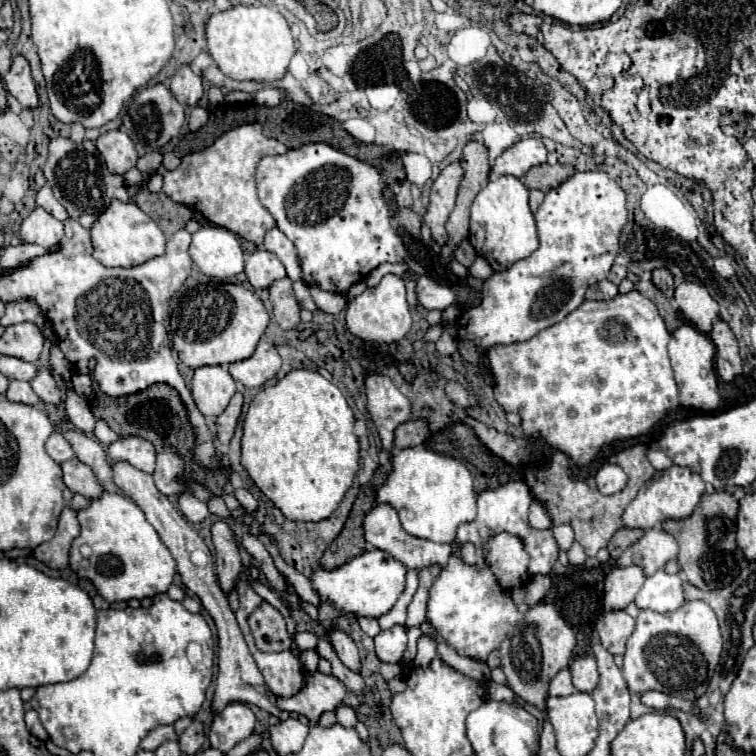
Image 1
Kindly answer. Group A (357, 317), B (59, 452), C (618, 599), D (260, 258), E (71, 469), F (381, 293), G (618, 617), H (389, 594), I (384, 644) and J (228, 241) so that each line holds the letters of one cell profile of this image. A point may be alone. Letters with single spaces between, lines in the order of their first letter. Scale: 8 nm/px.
A F
B
C
D
E
G
H
I
J

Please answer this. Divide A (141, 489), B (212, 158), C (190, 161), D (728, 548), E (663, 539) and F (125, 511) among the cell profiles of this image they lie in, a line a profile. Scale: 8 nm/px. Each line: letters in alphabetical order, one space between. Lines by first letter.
A
B C
D
E
F

